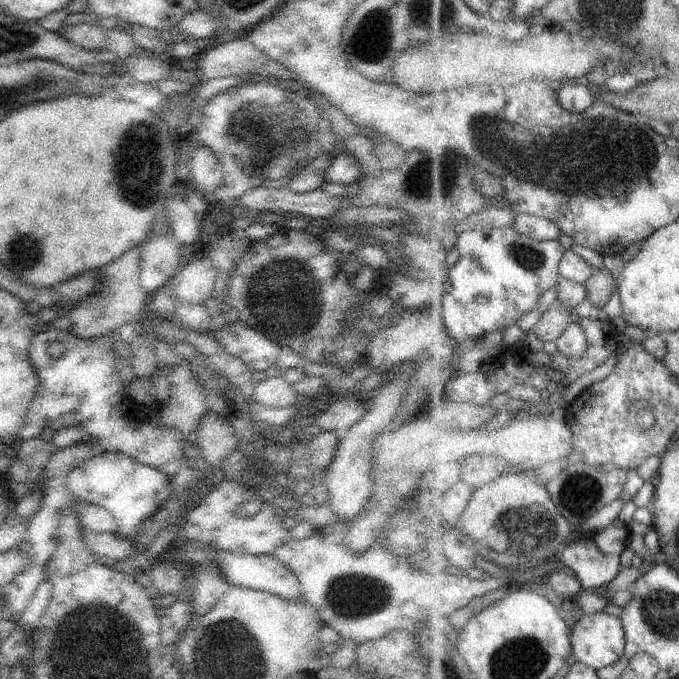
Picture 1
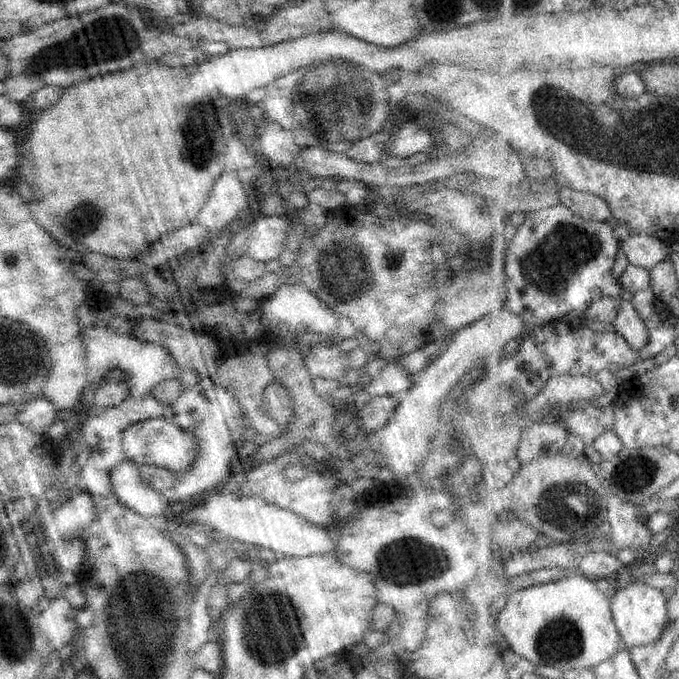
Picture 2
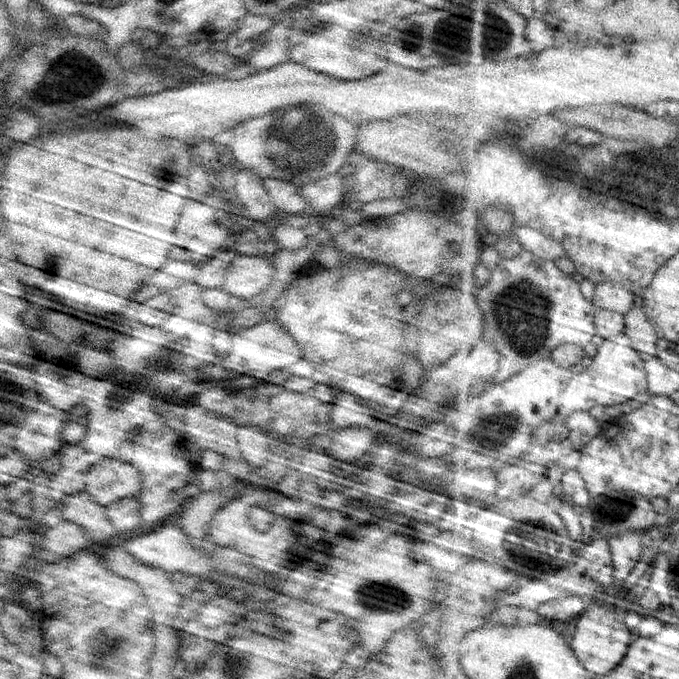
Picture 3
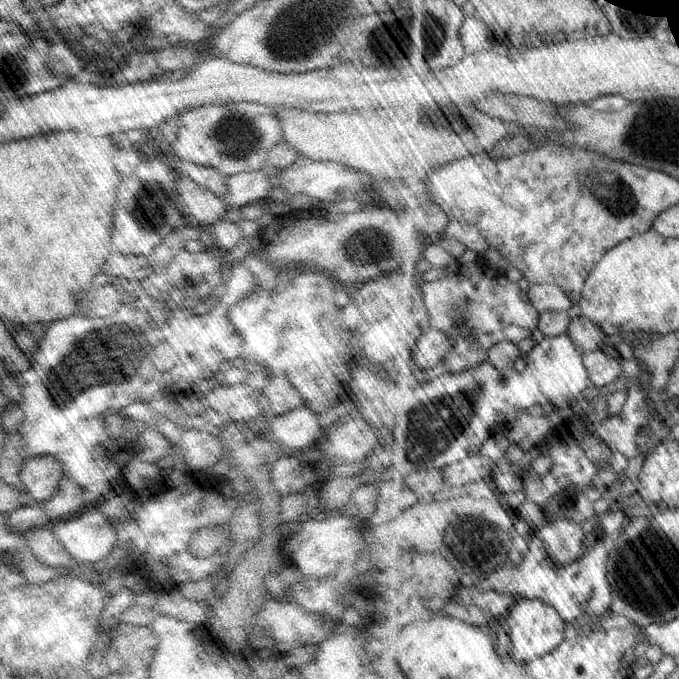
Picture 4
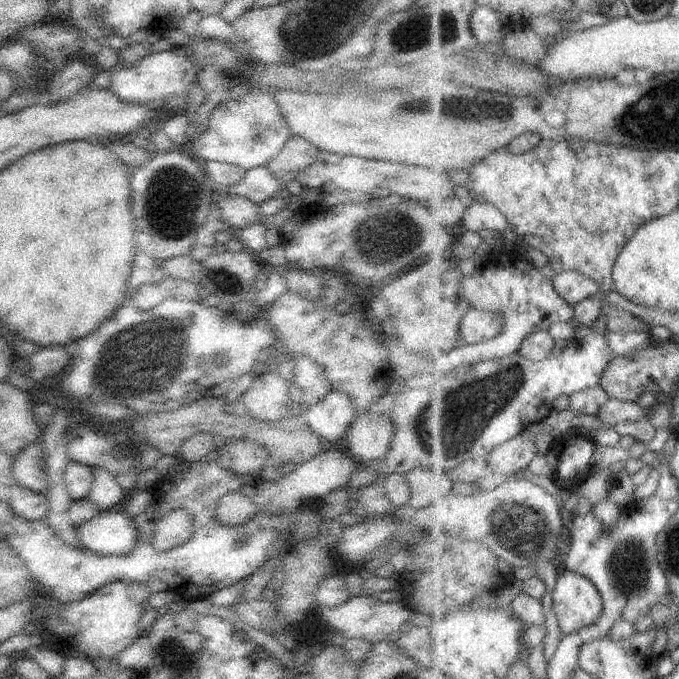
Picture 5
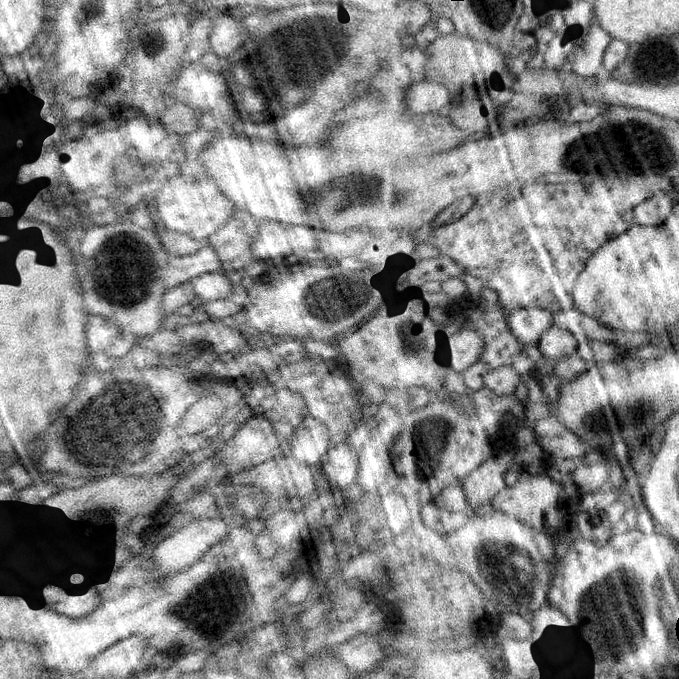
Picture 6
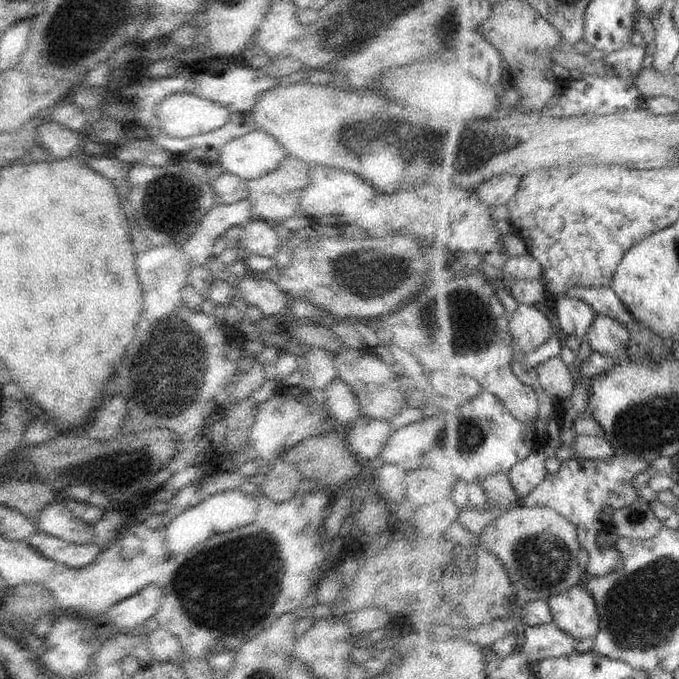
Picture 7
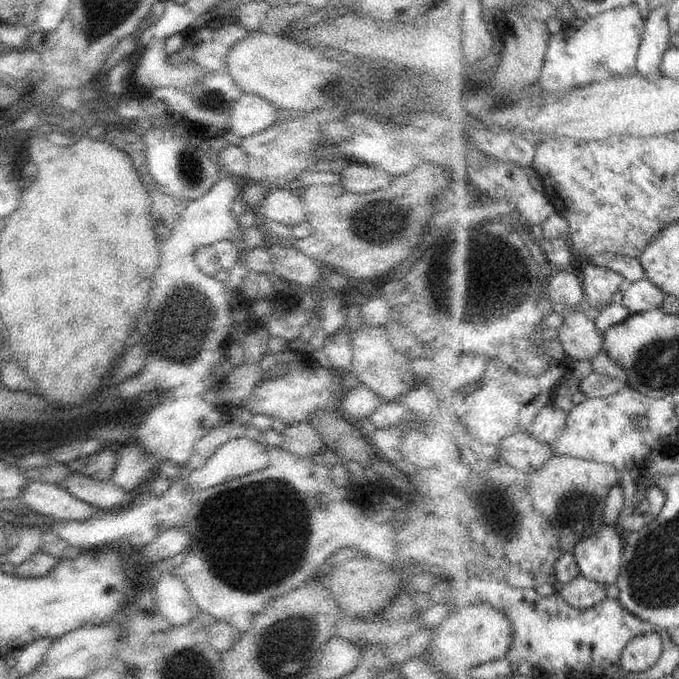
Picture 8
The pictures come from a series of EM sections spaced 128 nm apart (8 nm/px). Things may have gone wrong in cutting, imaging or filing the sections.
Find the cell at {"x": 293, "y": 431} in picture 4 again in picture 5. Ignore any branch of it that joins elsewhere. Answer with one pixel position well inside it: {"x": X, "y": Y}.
{"x": 331, "y": 418}

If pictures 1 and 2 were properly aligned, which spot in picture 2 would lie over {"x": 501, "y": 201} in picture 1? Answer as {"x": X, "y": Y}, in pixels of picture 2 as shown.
{"x": 565, "y": 178}

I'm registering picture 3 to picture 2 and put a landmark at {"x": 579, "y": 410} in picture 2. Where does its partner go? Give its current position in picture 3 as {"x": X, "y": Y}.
{"x": 548, "y": 450}

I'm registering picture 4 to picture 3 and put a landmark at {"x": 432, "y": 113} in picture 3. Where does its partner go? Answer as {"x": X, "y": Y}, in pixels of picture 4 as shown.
{"x": 373, "y": 109}

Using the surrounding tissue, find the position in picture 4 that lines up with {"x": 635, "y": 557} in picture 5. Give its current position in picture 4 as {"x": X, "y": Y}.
{"x": 593, "y": 576}

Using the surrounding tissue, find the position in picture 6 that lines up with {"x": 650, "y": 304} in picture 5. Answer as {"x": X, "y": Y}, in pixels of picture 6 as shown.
{"x": 612, "y": 324}

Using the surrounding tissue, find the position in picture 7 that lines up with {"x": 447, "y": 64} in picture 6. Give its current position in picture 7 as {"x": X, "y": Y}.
{"x": 515, "y": 29}

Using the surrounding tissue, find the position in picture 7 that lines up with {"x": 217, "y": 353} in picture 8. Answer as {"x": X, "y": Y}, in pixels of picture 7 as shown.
{"x": 209, "y": 397}

